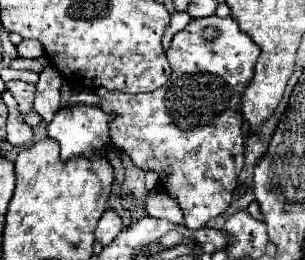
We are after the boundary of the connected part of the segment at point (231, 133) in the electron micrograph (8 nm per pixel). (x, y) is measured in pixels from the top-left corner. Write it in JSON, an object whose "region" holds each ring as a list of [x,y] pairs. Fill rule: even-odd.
{"region":[[[208,16],[192,20],[182,32],[174,36],[170,46],[172,82],[166,82],[164,86],[148,94],[124,94],[116,90],[106,90],[102,86],[96,90],[96,94],[102,98],[100,108],[114,114],[114,122],[110,122],[112,144],[128,154],[134,166],[158,172],[160,188],[180,204],[184,212],[184,226],[188,226],[190,230],[204,228],[210,218],[224,214],[230,206],[234,188],[238,184],[238,174],[244,166],[244,122],[240,114],[240,102],[242,92],[252,80],[258,56],[258,46],[248,34],[240,30],[234,18]],[[204,28],[214,28],[218,36],[210,42],[204,40]]]}

